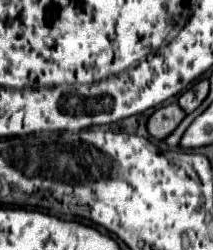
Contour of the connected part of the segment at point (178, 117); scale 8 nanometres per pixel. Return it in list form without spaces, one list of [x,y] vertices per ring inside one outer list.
[[[176,102],[168,104],[168,106],[162,106],[162,108],[158,108],[148,118],[148,124],[146,124],[148,134],[152,138],[156,138],[156,140],[162,140],[162,138],[166,138],[182,122],[184,116],[186,114],[180,110],[180,106],[176,106]]]

